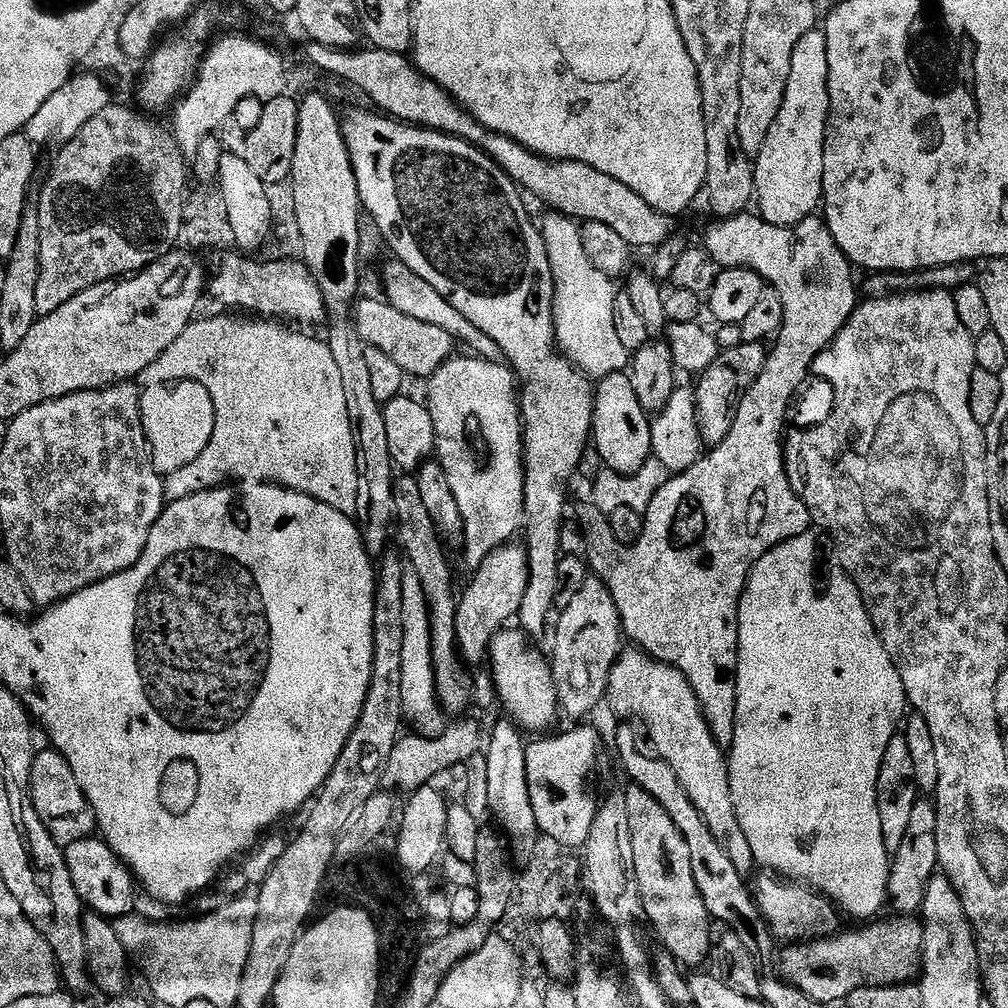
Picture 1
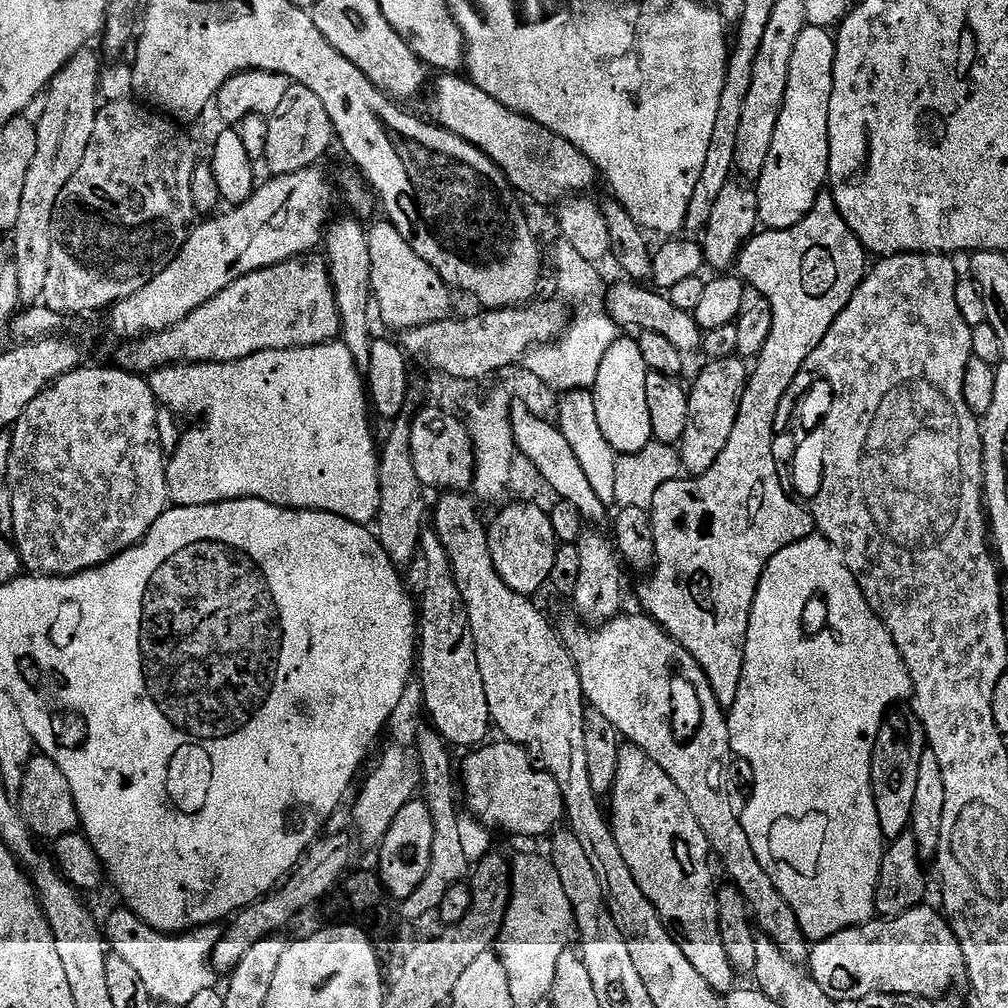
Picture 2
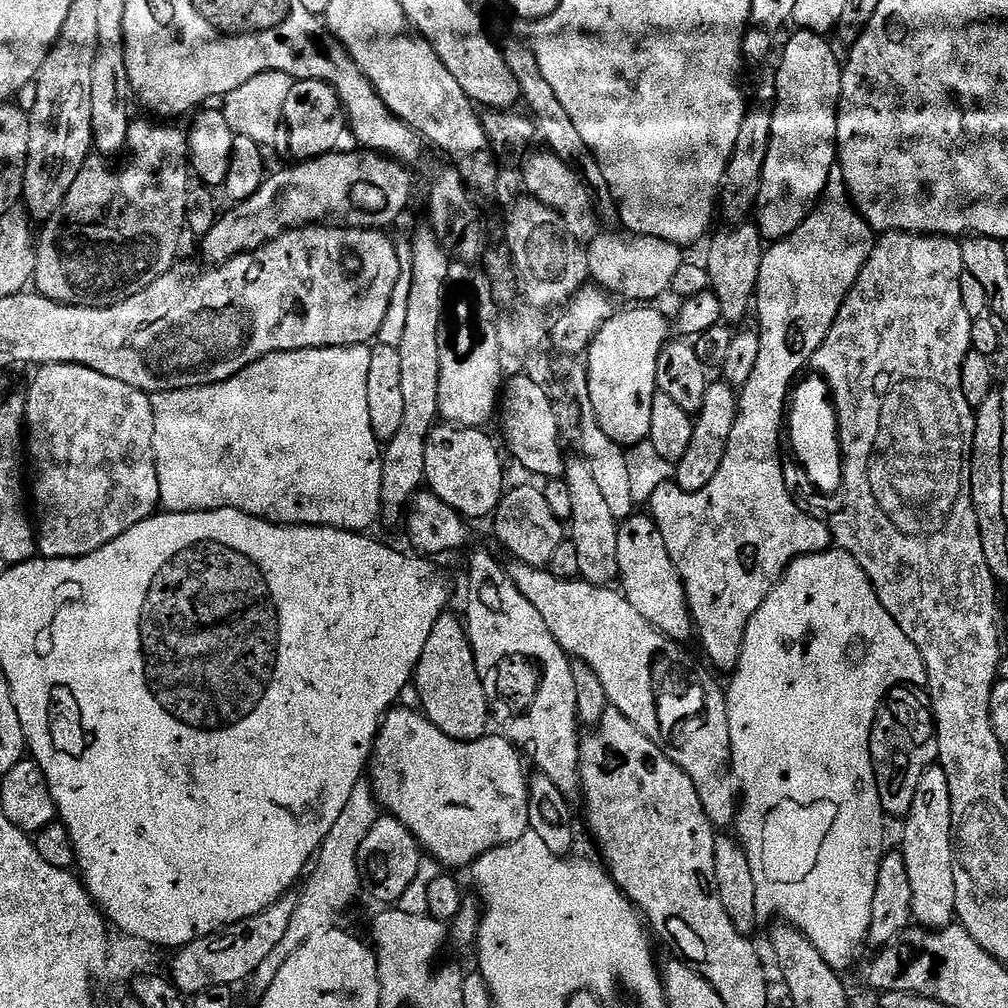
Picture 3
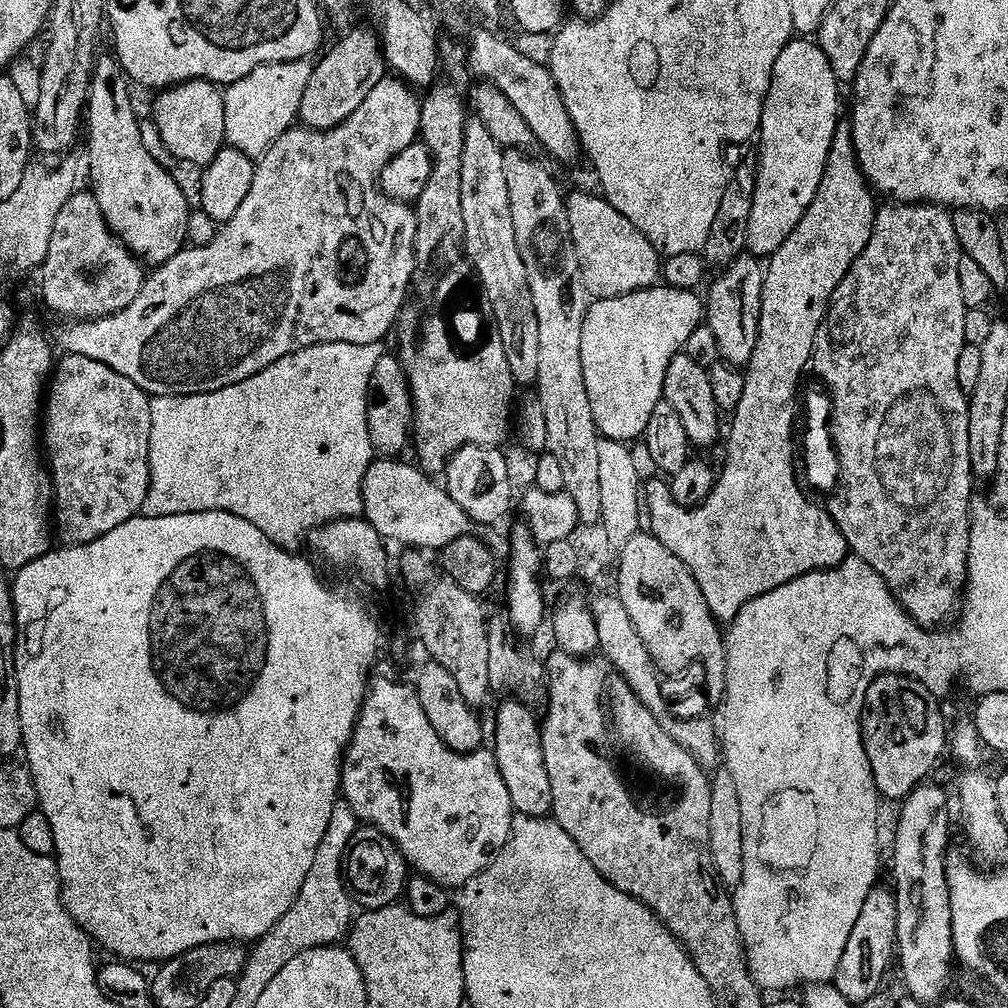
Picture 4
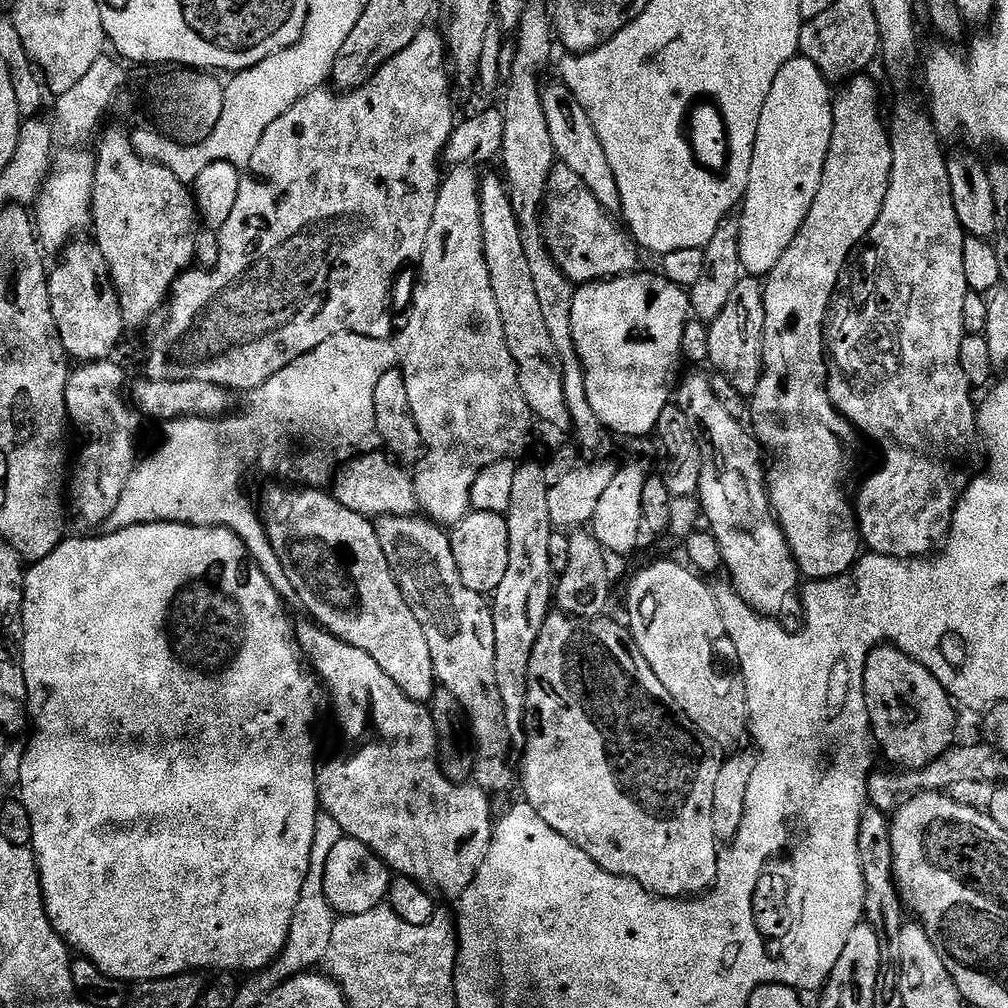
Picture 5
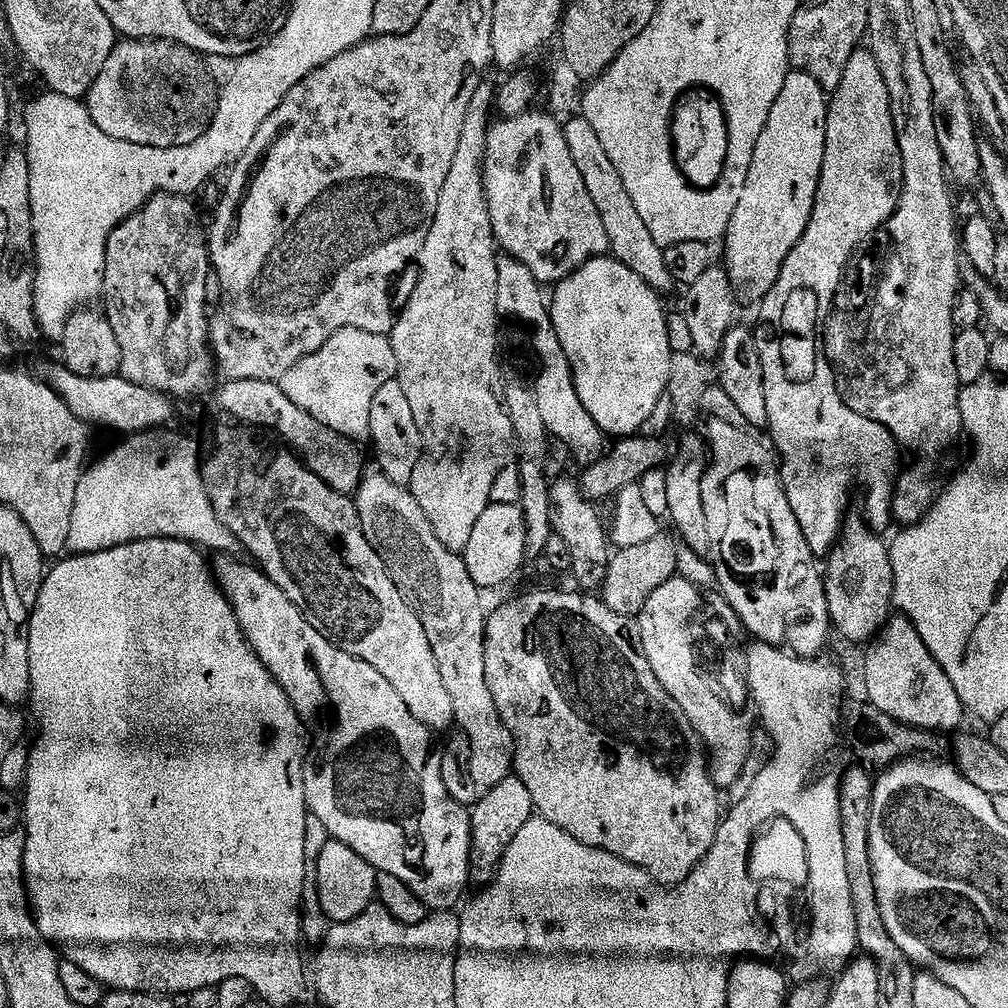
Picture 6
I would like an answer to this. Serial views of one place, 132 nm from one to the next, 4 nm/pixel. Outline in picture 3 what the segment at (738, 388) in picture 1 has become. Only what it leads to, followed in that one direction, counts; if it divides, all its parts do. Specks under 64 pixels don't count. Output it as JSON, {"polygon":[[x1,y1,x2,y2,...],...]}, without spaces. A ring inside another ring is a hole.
{"polygon":[[717,378,709,383,702,398,700,411,694,416,690,446,687,447,686,454,682,454,682,458,675,461,674,482,682,490,687,492,702,490,706,486,710,486,714,474,718,474,718,466,722,466,722,458,726,454,726,446,730,442,730,430,734,430,737,403,737,389,733,388,727,380]]}

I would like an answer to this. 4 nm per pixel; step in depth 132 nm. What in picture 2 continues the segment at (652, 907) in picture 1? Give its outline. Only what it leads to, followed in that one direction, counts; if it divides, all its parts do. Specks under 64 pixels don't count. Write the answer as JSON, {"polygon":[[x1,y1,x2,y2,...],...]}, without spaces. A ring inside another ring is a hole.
{"polygon":[[625,743,618,758,618,772,612,783,610,801,610,823,612,833,618,842,618,850,622,850,622,858,626,858,626,866,630,866,630,874,634,874,634,882,646,894,646,898,654,906,660,921,668,927,673,936,680,939,682,950,690,958,690,966,706,978,706,982,718,994,731,992,738,979,738,973,732,967,730,958,726,958,726,946,722,946,722,934,718,922,718,906,716,893,718,884,712,881,712,868,708,865,710,849,708,839,698,826,698,818,694,818,694,810,682,798,682,790,674,786,670,774,654,762,636,744]]}

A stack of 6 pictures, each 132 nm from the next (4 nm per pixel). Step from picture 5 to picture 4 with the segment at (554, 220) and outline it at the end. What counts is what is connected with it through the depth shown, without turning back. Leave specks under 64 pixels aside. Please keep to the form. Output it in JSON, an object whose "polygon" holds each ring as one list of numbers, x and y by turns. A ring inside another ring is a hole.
{"polygon":[[576,192,566,200,570,218,570,234,574,238,574,250,582,270,584,285,589,297,609,300,651,288,661,279,662,257,654,245,603,195,591,196,588,192]]}

